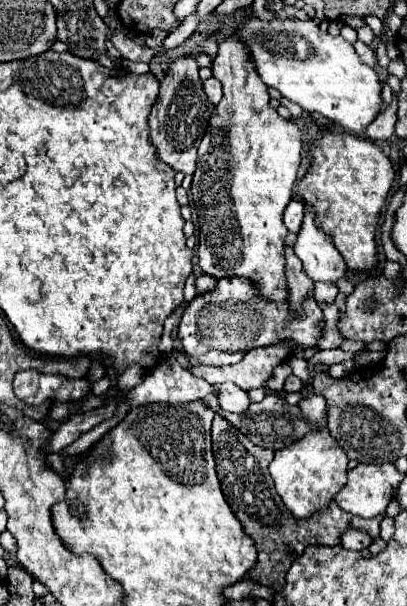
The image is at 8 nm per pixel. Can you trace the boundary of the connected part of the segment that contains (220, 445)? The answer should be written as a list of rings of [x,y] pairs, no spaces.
[[[215,414],[211,438],[213,438],[213,454],[215,454],[215,464],[217,464],[217,476],[219,476],[225,500],[229,502],[231,510],[235,512],[239,522],[243,524],[245,532],[257,544],[259,558],[257,558],[257,564],[251,570],[251,574],[287,574],[293,560],[297,560],[307,546],[341,544],[339,536],[349,526],[367,530],[371,534],[371,538],[379,536],[379,524],[383,518],[373,518],[373,520],[365,522],[353,514],[347,514],[345,510],[339,510],[339,506],[333,502],[327,506],[327,510],[323,510],[321,514],[315,514],[315,518],[297,520],[281,502],[279,494],[275,492],[273,480],[267,472],[269,462],[273,460],[271,448],[255,446],[243,432],[239,432],[221,414]]]

